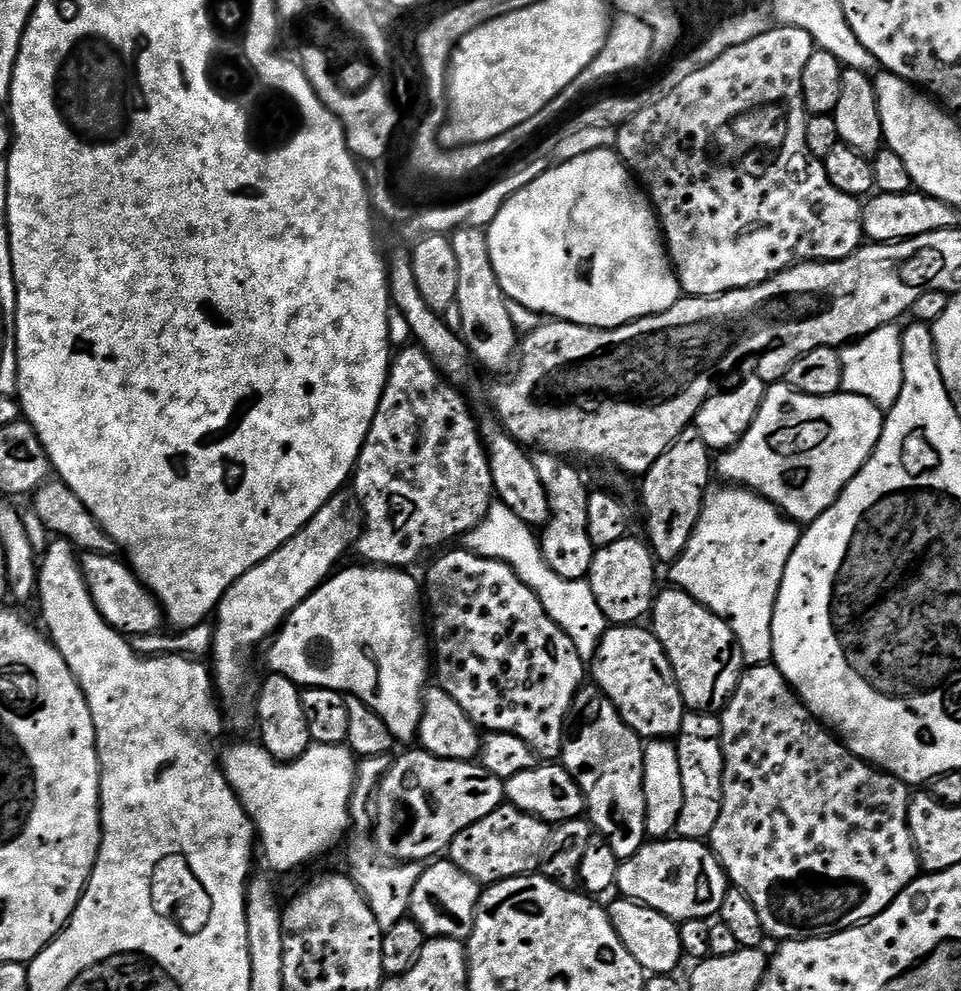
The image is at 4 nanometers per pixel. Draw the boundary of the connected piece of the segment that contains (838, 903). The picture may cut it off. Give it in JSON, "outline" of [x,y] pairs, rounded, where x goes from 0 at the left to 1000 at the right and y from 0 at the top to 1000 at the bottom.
{"outline":[[[802,668],[798,670],[784,670],[771,681],[766,698],[762,701],[757,712],[753,713],[752,719],[749,723],[749,732],[751,733],[749,748],[753,754],[753,800],[751,801],[751,817],[747,821],[747,829],[743,829],[743,838],[739,845],[739,855],[744,860],[745,865],[748,866],[753,879],[758,881],[759,889],[765,895],[771,896],[780,906],[780,910],[785,910],[785,918],[789,918],[789,926],[793,926],[793,934],[800,946],[809,945],[809,950],[812,951],[817,949],[842,949],[848,945],[867,945],[869,940],[887,936],[891,932],[902,932],[904,928],[909,927],[914,922],[918,922],[918,918],[922,918],[926,914],[926,910],[930,910],[930,906],[934,906],[934,902],[939,902],[939,898],[943,898],[943,894],[950,892],[953,889],[953,885],[958,883],[957,863],[953,860],[949,839],[945,832],[946,792],[938,789],[933,783],[928,783],[924,779],[917,779],[915,775],[909,775],[899,767],[894,767],[880,752],[875,751],[873,746],[858,732],[854,731],[845,721],[845,717],[834,708],[832,703],[821,692],[820,685],[807,675],[806,670]]]}

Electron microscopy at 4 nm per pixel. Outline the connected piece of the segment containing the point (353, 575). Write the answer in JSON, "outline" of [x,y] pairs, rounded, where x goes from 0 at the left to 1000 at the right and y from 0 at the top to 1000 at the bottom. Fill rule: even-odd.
{"outline":[[[375,571],[379,573],[358,573],[341,582],[334,589],[331,595],[327,595],[327,599],[323,599],[323,603],[318,603],[318,607],[314,607],[307,616],[300,621],[290,638],[287,639],[285,645],[278,651],[280,675],[283,676],[304,676],[300,674],[337,674],[336,693],[348,696],[349,698],[357,698],[362,702],[370,702],[378,710],[385,712],[385,716],[389,716],[389,720],[393,720],[404,733],[406,733],[406,741],[409,748],[425,751],[434,746],[437,742],[437,730],[441,724],[441,701],[446,693],[447,687],[447,646],[443,641],[443,622],[437,619],[437,609],[439,614],[439,589],[432,585],[425,575],[415,573],[396,573],[394,571]]]}

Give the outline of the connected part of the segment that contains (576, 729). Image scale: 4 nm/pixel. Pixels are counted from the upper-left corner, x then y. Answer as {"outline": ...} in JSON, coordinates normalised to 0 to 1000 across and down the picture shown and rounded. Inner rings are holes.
{"outline":[[[605,697],[599,703],[585,770],[610,804],[610,819],[619,839],[632,848],[641,865],[648,870],[670,853],[674,844],[670,800],[671,748],[645,724],[635,704],[623,697],[615,697]]]}

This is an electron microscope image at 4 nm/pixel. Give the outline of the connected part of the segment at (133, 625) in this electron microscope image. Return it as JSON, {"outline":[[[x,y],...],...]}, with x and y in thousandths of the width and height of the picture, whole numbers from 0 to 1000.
{"outline":[[[91,557],[85,561],[85,576],[92,597],[96,600],[98,612],[106,624],[122,638],[134,643],[155,642],[157,638],[166,638],[173,623],[161,601],[151,593],[150,588],[128,564],[120,565],[117,559]]]}

